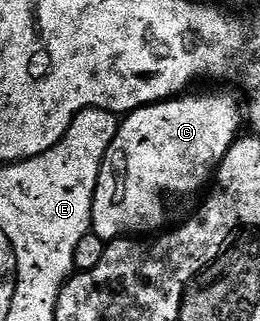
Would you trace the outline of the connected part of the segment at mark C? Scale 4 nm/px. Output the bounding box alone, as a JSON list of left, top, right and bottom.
[91,92,243,242]

